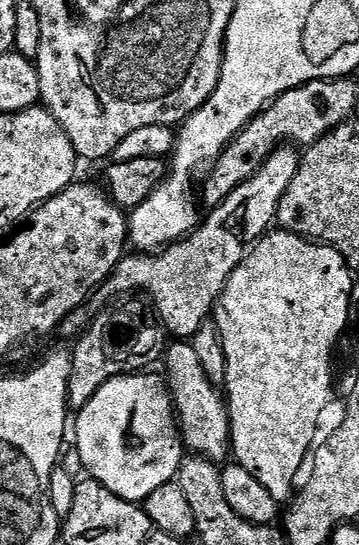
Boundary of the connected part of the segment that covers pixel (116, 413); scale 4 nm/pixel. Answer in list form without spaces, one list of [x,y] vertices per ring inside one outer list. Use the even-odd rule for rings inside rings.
[[[148,374],[115,376],[113,380],[106,382],[99,388],[99,390],[97,390],[94,394],[94,398],[90,398],[90,402],[86,402],[86,406],[79,409],[78,415],[75,417],[77,436],[74,447],[81,455],[81,460],[84,463],[84,472],[87,473],[91,479],[99,482],[102,486],[106,486],[106,490],[118,494],[118,498],[131,500],[133,502],[143,502],[147,496],[154,494],[154,490],[158,490],[158,486],[166,486],[167,484],[173,483],[176,479],[176,471],[179,470],[180,464],[183,462],[186,455],[186,449],[176,419],[176,410],[172,407],[172,395],[168,392],[167,383],[165,383],[159,375],[157,375],[158,377],[144,375]]]

